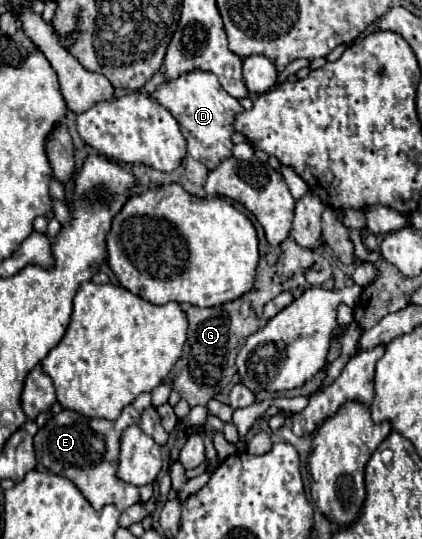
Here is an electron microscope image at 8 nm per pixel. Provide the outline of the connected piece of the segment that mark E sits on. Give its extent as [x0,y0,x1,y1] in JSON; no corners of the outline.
[35,393,151,511]

